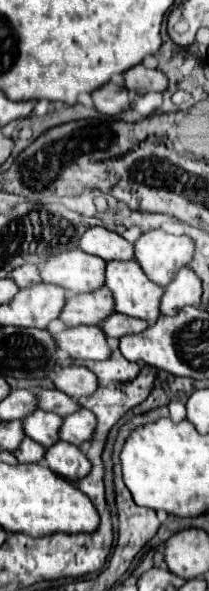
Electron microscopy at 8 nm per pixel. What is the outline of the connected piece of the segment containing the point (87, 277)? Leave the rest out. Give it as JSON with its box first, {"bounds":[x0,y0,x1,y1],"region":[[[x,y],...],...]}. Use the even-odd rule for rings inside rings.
{"bounds":[38,248,106,292],"region":[[[76,248],[46,258],[38,270],[42,282],[56,284],[72,292],[92,292],[102,286],[104,266],[106,262],[102,262],[102,258]]]}

